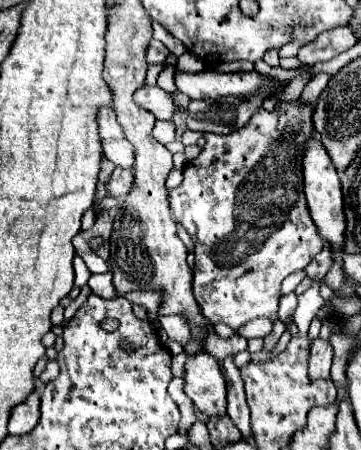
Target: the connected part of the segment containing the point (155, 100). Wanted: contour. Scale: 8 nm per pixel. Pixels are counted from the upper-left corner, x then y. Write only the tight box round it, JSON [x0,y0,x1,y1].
[135,84,177,120]

